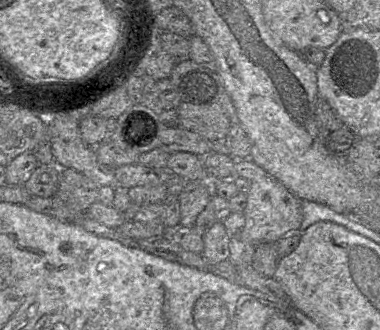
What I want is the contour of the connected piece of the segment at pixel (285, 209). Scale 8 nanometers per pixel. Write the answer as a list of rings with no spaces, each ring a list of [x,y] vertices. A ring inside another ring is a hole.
[[[251,158],[236,160],[234,177],[246,178],[251,184],[247,192],[246,208],[243,211],[245,226],[238,236],[241,240],[253,245],[274,243],[278,239],[300,230],[302,222],[301,200],[254,163]]]

